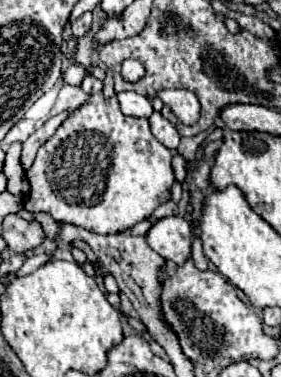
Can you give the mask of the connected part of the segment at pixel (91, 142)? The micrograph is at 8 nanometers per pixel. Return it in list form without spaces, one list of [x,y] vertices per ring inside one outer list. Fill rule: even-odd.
[[[102,98],[82,104],[38,150],[32,168],[26,172],[30,192],[24,200],[28,212],[46,212],[56,222],[74,224],[96,234],[120,234],[134,228],[138,222],[150,218],[150,214],[164,202],[172,200],[174,150],[162,146],[150,132],[146,118],[130,118],[120,112],[116,98]]]

